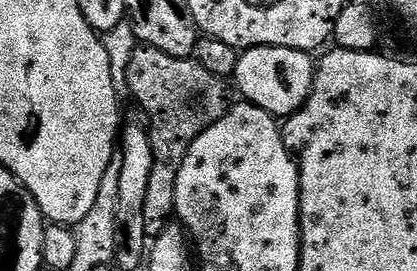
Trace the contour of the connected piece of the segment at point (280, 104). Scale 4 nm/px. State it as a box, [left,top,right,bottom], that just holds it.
[233,46,316,120]

